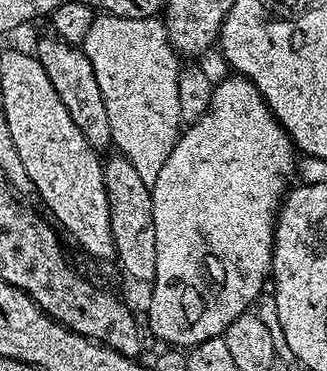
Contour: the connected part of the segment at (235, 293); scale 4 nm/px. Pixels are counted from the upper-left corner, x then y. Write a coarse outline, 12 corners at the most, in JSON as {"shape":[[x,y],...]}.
{"shape":[[229,74],[154,181],[148,323],[259,300],[298,152]]}

